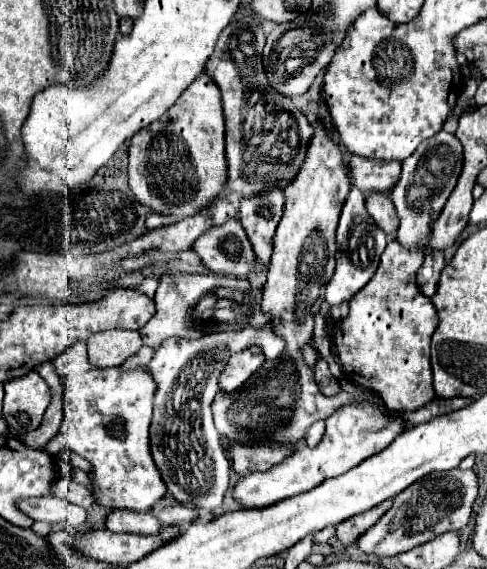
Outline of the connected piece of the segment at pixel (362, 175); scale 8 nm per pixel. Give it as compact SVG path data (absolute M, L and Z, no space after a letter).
M350 156L352 186L360 186L364 192L386 192L398 182L400 162L380 162L378 158Z

